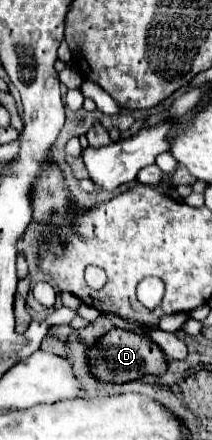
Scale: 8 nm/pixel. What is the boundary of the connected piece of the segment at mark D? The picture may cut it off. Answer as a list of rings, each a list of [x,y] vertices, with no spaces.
[[[110,330],[106,336],[100,338],[100,344],[90,352],[90,362],[92,362],[92,370],[98,372],[102,378],[106,378],[108,382],[126,382],[126,380],[136,380],[144,374],[162,374],[166,372],[166,356],[162,354],[162,350],[150,342],[146,336],[134,334],[134,332],[126,332],[126,330]]]

